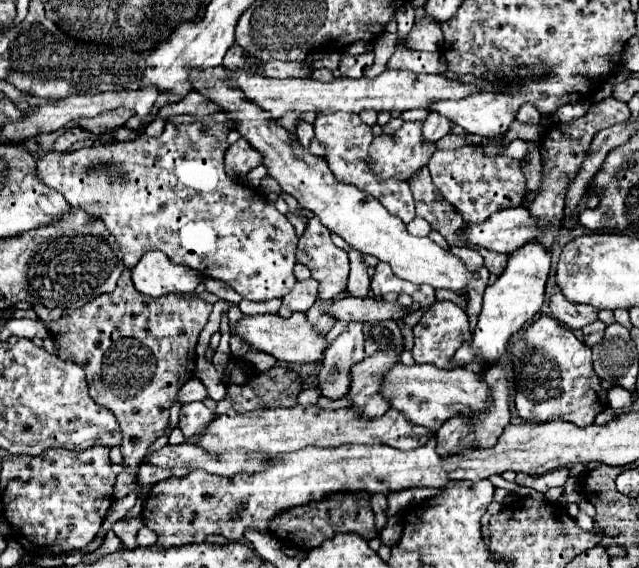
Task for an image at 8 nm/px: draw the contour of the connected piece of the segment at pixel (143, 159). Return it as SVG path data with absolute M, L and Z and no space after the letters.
M226 114L212 118L170 118L166 120L164 134L158 138L142 134L130 142L82 148L72 154L52 152L38 160L38 178L58 190L72 206L88 210L92 218L106 224L120 244L126 268L136 266L144 252L162 250L172 262L222 280L248 300L266 302L284 298L296 284L292 270L296 264L298 236L288 218L274 204L266 202L264 194L258 196L250 186L226 176L224 152L228 148L228 132Z

